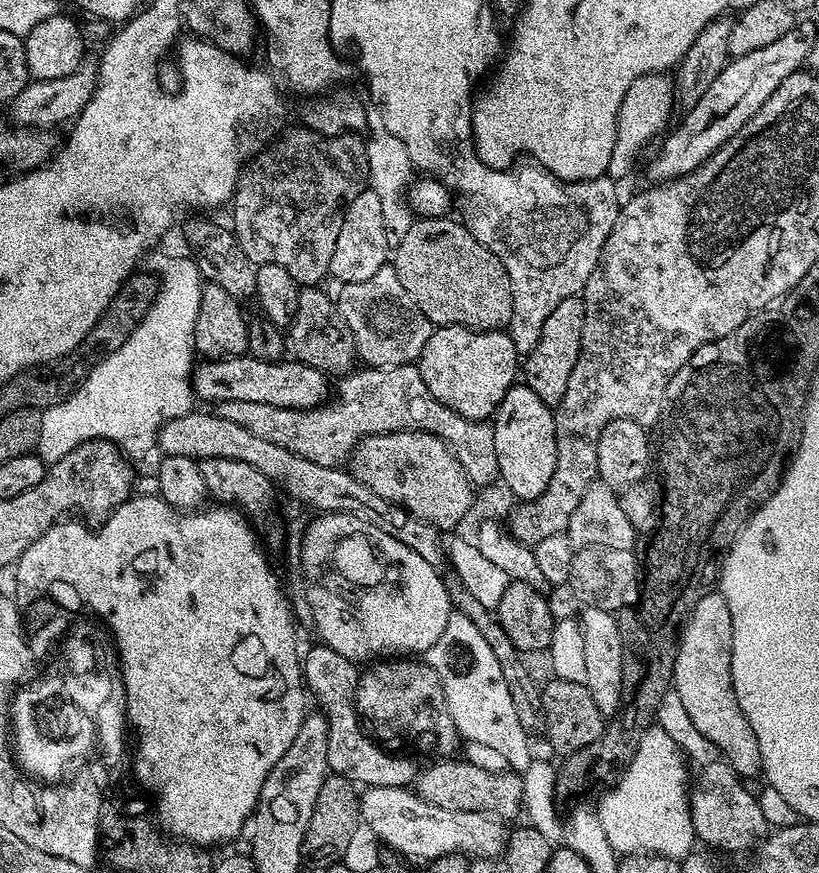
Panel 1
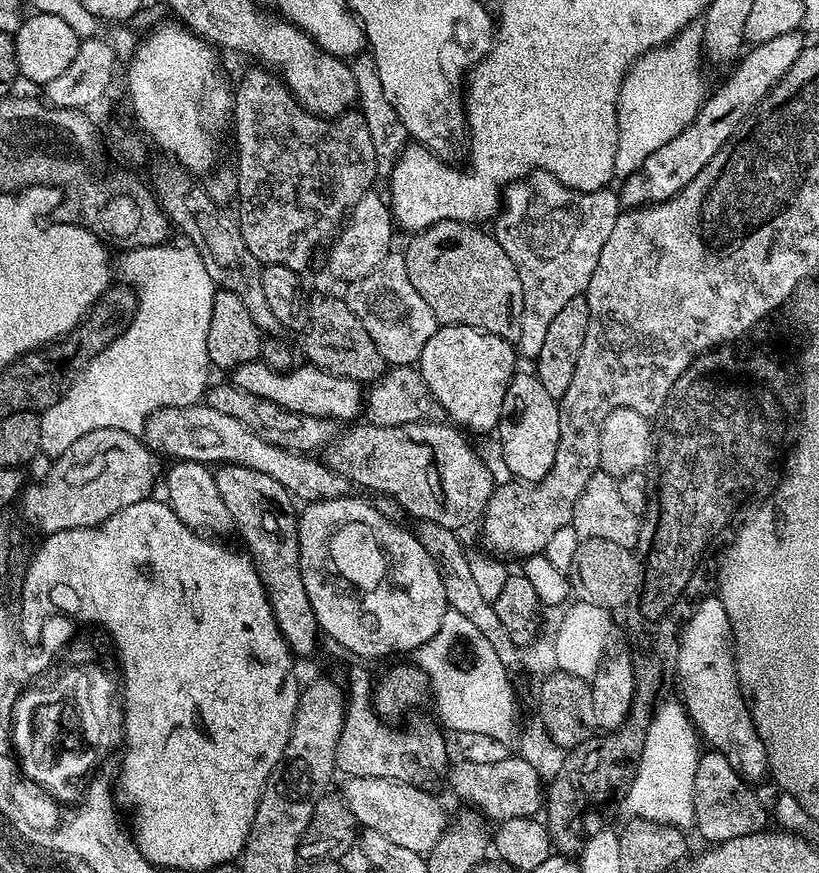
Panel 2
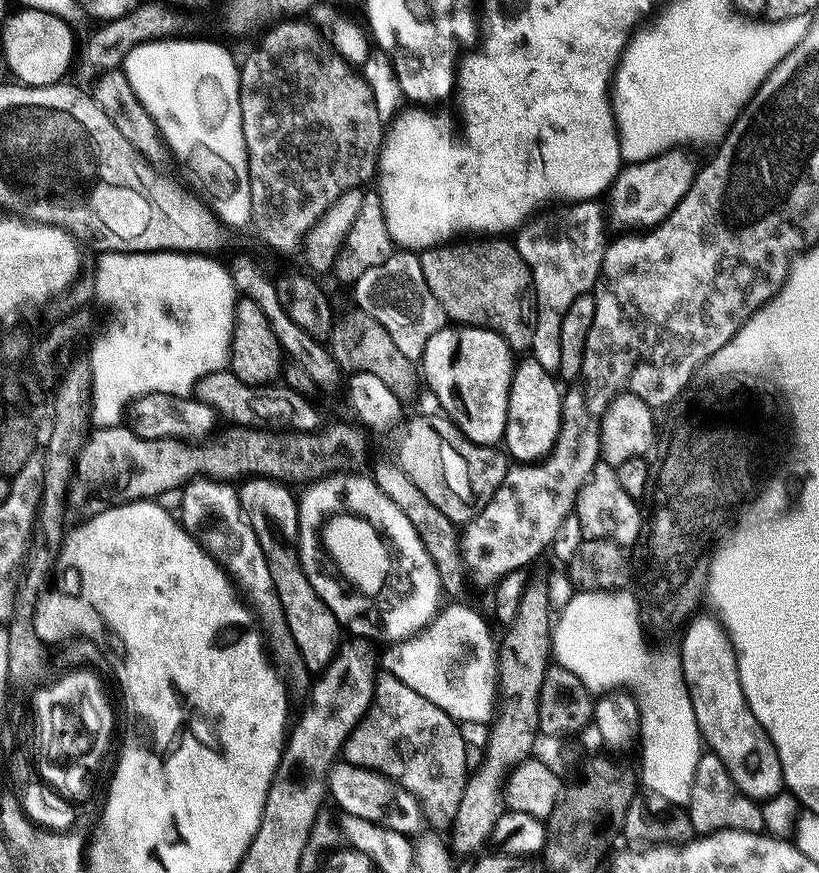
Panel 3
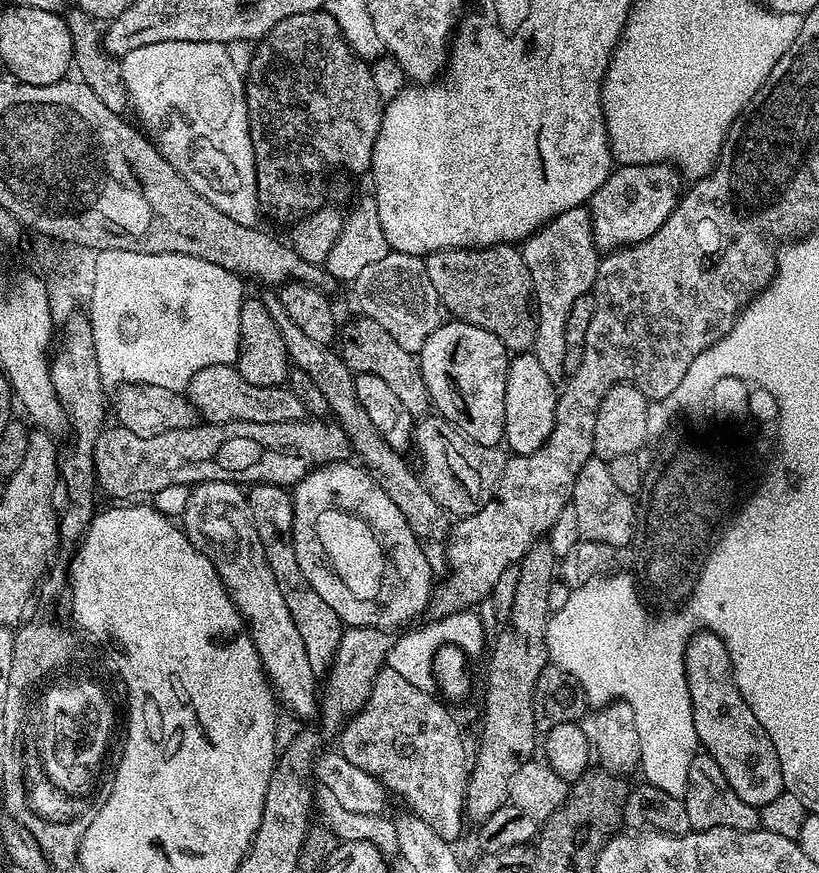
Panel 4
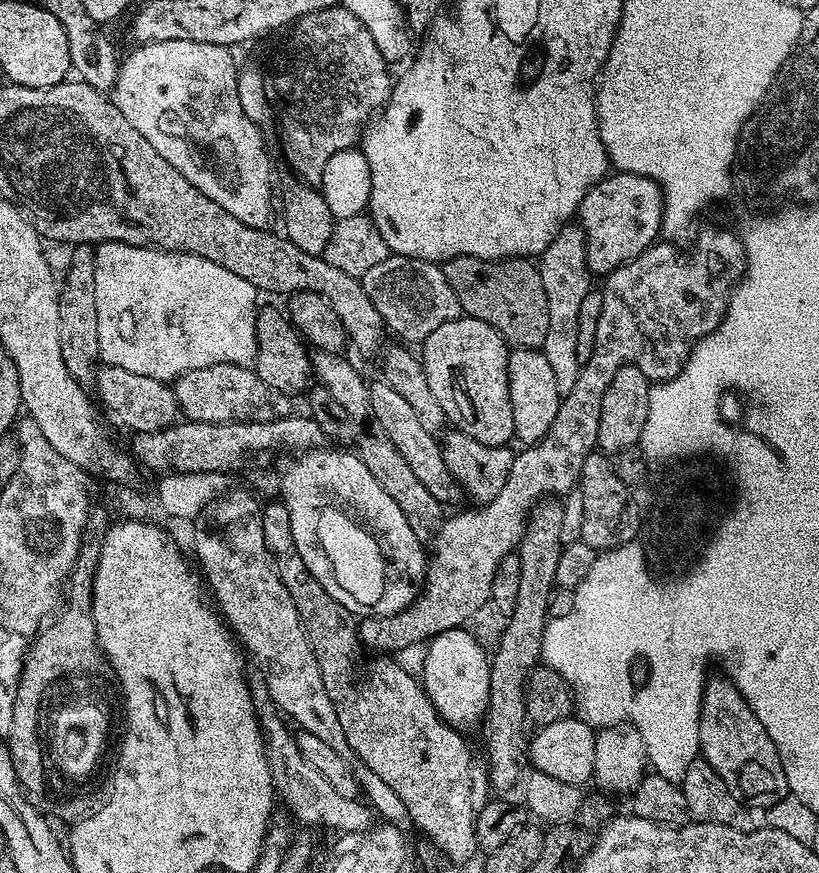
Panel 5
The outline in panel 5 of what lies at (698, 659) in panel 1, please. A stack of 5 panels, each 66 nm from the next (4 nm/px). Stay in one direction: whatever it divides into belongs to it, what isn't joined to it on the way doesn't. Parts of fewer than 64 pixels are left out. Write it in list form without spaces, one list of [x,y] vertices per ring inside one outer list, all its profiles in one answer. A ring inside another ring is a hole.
[[[727,675],[707,677],[700,707],[700,756],[726,782],[730,794],[753,810],[774,806],[782,797],[789,795],[788,783],[778,750],[761,722],[750,710],[746,698],[739,693]]]

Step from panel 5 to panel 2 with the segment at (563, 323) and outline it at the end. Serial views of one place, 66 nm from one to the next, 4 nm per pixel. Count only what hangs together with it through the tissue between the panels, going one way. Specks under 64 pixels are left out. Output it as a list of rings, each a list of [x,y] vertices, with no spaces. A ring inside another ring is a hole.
[[[543,170],[529,172],[527,176],[523,176],[521,180],[516,180],[502,192],[502,207],[494,217],[494,225],[491,226],[490,232],[495,236],[498,245],[506,250],[507,257],[514,262],[517,268],[518,278],[521,279],[522,294],[524,295],[524,307],[520,314],[520,337],[521,341],[533,340],[539,342],[543,340],[546,334],[546,326],[553,320],[554,314],[558,314],[558,310],[562,310],[562,306],[566,306],[566,302],[570,302],[570,298],[585,295],[588,291],[588,283],[594,274],[594,266],[598,266],[598,254],[602,254],[602,245],[605,244],[606,238],[610,238],[610,230],[614,230],[614,222],[620,217],[622,205],[620,197],[611,187],[599,188],[593,192],[579,192],[573,188],[568,188],[562,182],[558,182],[550,173]]]

